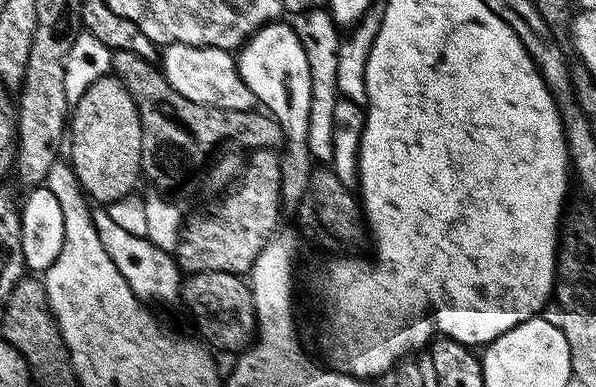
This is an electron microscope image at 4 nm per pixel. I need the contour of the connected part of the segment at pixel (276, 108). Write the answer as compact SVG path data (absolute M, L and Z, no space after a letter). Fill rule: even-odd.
M275 21L255 31L247 39L236 57L241 79L252 91L255 100L281 125L284 140L283 164L294 163L292 174L299 196L307 196L314 172L313 152L308 149L308 126L311 112L311 73L304 47L296 37L293 26ZM286 151L286 154L285 154Z

